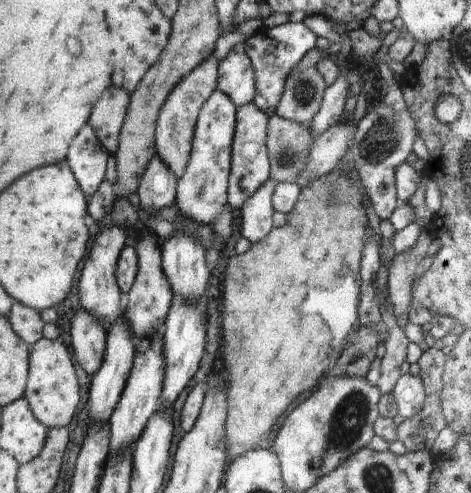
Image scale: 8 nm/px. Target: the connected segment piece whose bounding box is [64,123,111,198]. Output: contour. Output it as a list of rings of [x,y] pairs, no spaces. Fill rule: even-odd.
[[[90,123],[84,126],[84,132],[76,136],[76,144],[72,144],[72,152],[67,152],[64,162],[72,167],[86,198],[90,198],[106,178],[106,166],[110,156]]]

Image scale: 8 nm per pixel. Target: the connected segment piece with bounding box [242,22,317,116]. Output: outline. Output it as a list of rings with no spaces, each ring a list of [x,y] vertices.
[[[287,22],[271,28],[262,28],[248,37],[242,48],[250,57],[255,69],[255,98],[253,103],[268,116],[275,114],[287,76],[297,64],[315,47],[316,35],[304,22]]]

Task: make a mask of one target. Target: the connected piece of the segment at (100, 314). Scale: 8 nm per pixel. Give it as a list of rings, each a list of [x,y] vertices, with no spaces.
[[[110,225],[103,228],[93,240],[82,272],[79,274],[79,304],[97,319],[104,321],[109,327],[112,322],[120,318],[120,289],[116,286],[118,256],[123,252],[126,244],[126,232],[120,225]]]

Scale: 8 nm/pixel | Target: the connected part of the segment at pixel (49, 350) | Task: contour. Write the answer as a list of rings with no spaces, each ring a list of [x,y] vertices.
[[[39,340],[32,345],[31,376],[28,379],[27,394],[23,397],[29,402],[33,415],[47,428],[68,427],[80,402],[79,382],[74,358],[63,342]]]

